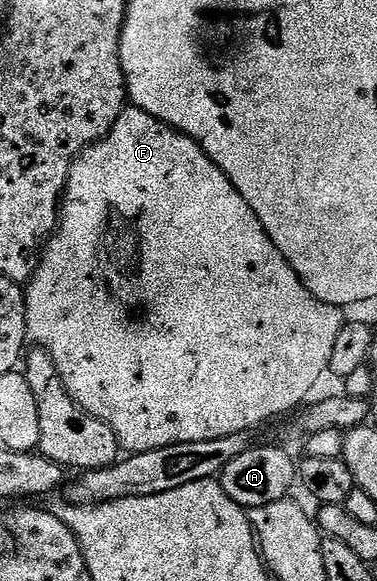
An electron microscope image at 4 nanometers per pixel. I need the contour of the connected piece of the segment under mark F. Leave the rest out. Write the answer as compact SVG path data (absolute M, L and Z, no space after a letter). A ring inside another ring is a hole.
M133 105L127 106L120 117L116 117L102 142L91 143L74 160L69 184L60 200L60 222L40 256L38 268L24 294L27 340L49 353L67 393L83 411L104 420L119 437L126 437L134 431L135 448L138 449L250 433L253 427L277 415L297 412L311 398L313 383L329 372L332 349L336 349L336 337L340 337L344 326L343 308L320 301L302 284L302 278L292 269L284 253L276 249L272 237L268 237L248 201L244 201L230 178L206 156L205 148ZM102 247L110 247L108 263Z

